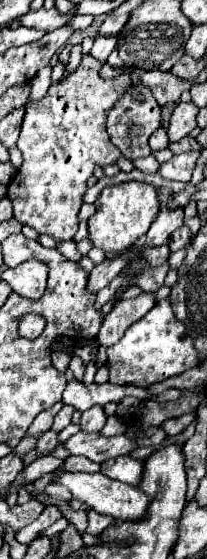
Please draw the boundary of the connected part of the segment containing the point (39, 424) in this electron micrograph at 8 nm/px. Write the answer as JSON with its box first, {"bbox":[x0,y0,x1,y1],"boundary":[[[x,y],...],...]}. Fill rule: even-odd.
{"bbox":[26,401,64,438],"boundary":[[[60,401],[54,404],[52,408],[48,408],[48,410],[40,412],[40,414],[34,418],[32,426],[28,428],[26,436],[34,436],[34,438],[38,438],[38,436],[42,436],[44,432],[48,432],[48,430],[50,430],[50,426],[52,426],[52,416],[54,416],[62,406],[64,406],[64,404]]]}

